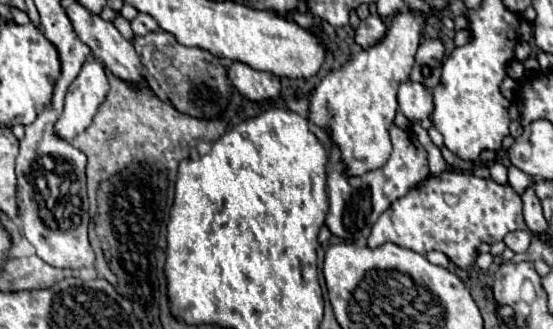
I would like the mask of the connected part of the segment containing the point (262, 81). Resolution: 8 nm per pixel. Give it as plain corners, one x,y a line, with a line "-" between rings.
231,62
227,66
227,78
245,98
255,102
275,98
281,90
279,78
275,74
253,70
251,66
245,66
243,62

